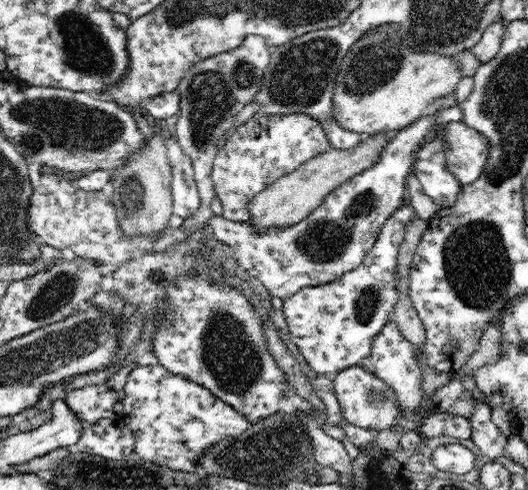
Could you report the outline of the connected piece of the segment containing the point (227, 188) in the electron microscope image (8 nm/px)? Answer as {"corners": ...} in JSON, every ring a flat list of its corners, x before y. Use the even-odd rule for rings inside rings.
{"corners":[[256,113,232,130,214,159,211,178,215,195,222,201,224,218,247,223,252,218,247,207,256,194,332,148,320,123,307,114,269,117]]}

